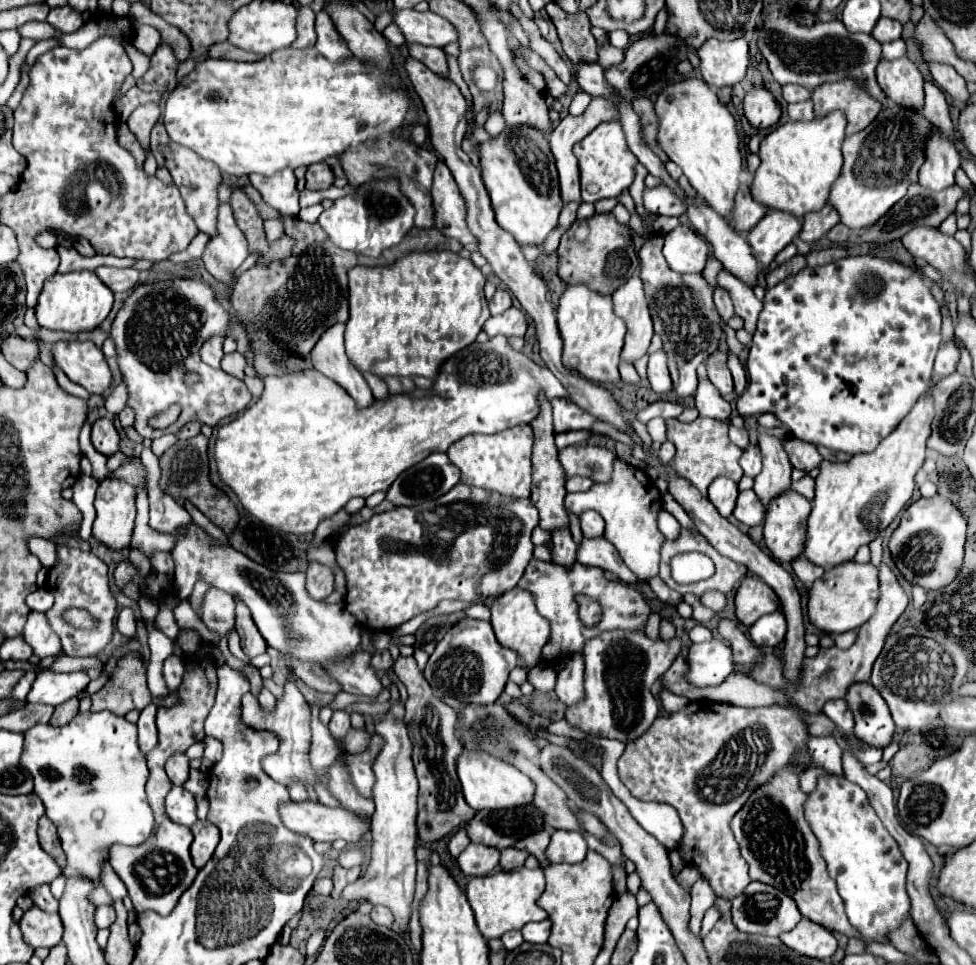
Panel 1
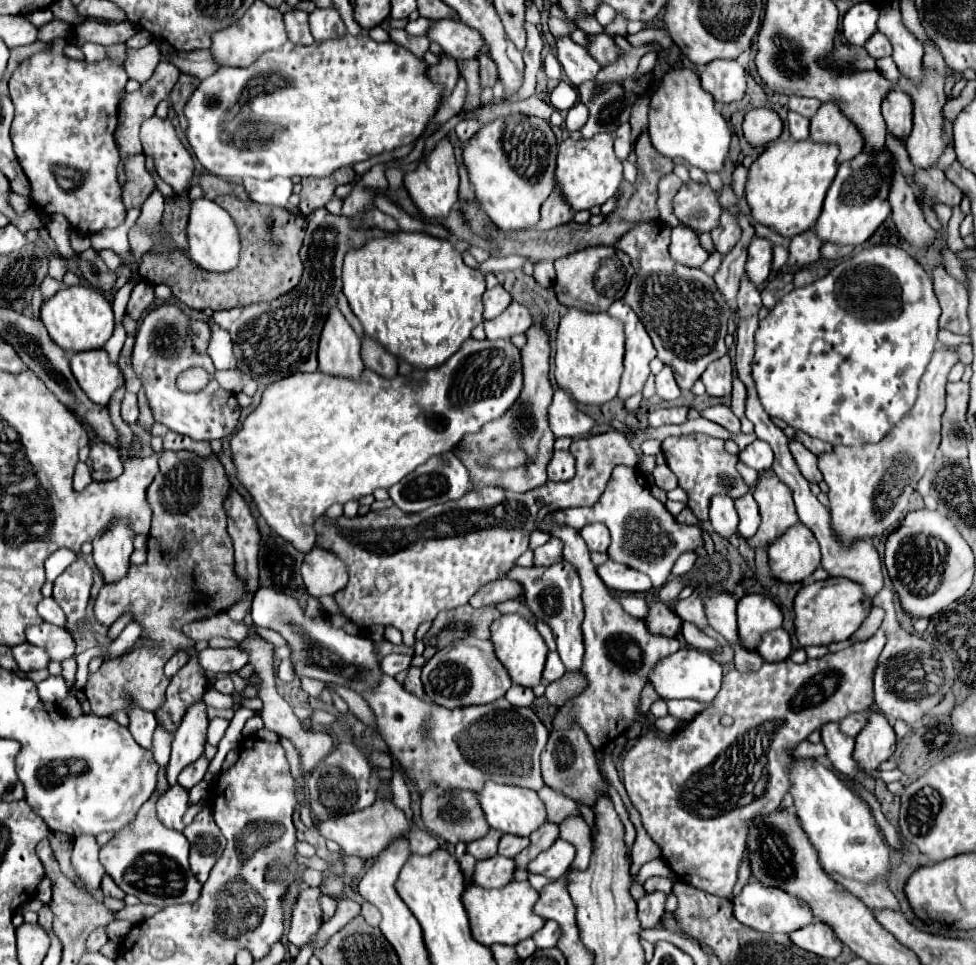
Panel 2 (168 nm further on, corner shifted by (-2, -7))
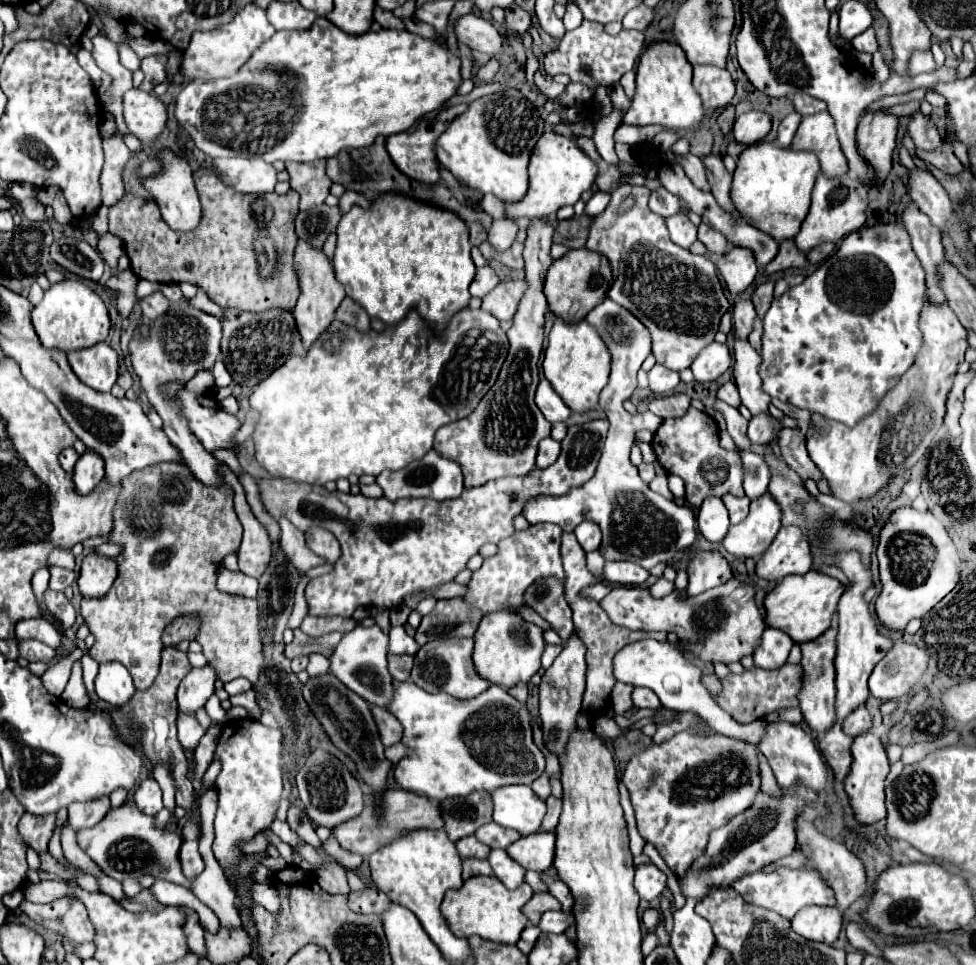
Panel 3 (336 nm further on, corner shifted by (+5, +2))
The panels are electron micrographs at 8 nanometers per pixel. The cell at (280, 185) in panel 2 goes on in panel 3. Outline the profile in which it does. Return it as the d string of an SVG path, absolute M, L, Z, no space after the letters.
M212 158L210 168L226 186L244 194L274 192L276 170L262 158Z

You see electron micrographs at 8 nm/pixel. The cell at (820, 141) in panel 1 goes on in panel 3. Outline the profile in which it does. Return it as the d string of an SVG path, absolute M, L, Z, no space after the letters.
M758 142L746 146L744 152L738 156L734 180L732 180L732 204L736 212L758 230L766 232L768 236L782 242L784 238L794 238L800 232L800 224L804 222L808 208L810 208L810 192L814 188L816 176L820 172L820 164L812 152L794 152L790 148L778 148L774 142Z

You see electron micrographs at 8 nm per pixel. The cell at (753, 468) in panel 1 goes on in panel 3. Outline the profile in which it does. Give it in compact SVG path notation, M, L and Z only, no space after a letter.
M756 414L750 420L748 426L748 438L754 444L768 444L774 440L776 430L774 428L782 428L782 422L770 414Z

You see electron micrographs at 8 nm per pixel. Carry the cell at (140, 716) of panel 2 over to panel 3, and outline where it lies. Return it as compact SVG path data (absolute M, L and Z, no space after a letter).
M104 662L98 668L98 676L94 680L96 694L112 706L126 704L136 692L132 684L132 676L120 662Z

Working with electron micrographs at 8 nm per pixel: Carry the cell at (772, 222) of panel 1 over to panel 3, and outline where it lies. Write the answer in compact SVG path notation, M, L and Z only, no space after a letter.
M732 248L728 254L716 260L716 268L720 270L726 288L730 294L742 294L756 278L758 266L754 254L748 248Z

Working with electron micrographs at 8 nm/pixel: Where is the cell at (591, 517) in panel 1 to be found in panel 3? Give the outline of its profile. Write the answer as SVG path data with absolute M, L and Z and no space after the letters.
M584 520L582 524L578 524L576 530L574 530L574 536L576 536L578 544L580 544L586 552L590 552L590 550L598 550L598 546L600 546L600 538L602 538L600 528L598 528L596 522L592 522L592 520Z

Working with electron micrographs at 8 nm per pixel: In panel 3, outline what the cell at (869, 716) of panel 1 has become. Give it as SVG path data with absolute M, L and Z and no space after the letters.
M872 732L862 734L852 744L852 770L844 780L844 790L850 798L850 808L854 812L854 818L860 824L874 824L882 818L886 818L886 806L884 806L884 780L888 776L888 758L886 750L880 742L880 738Z

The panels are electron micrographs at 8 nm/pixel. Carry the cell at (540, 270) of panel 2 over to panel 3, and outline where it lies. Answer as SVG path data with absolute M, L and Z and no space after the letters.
M524 280L500 282L492 292L488 292L482 298L482 308L492 312L500 320L512 320L524 290L526 290L526 282Z

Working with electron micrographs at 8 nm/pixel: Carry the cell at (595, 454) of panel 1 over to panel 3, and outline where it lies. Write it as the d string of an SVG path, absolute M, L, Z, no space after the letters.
M544 438L540 442L540 448L538 448L536 468L548 468L548 466L552 466L558 456L560 456L560 442L556 442L554 438Z

